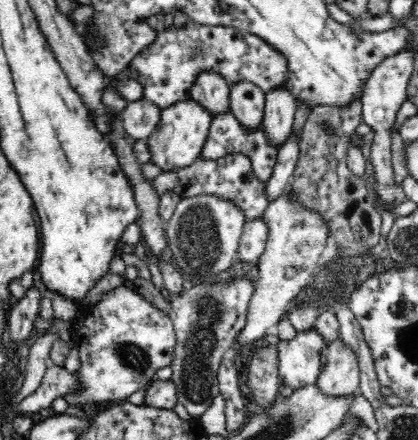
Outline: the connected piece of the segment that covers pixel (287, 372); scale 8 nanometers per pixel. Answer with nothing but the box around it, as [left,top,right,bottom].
[278,328,325,391]

